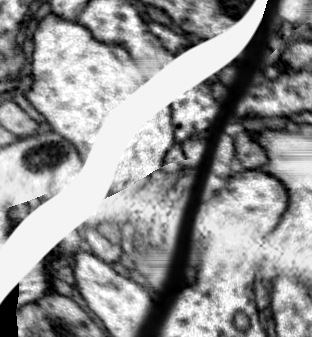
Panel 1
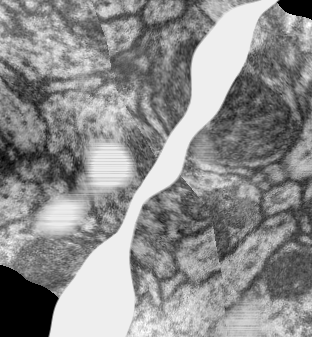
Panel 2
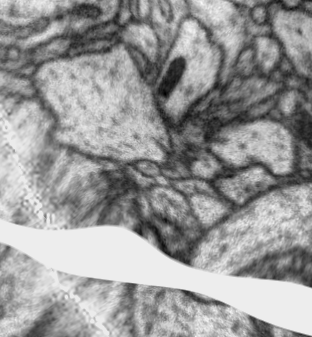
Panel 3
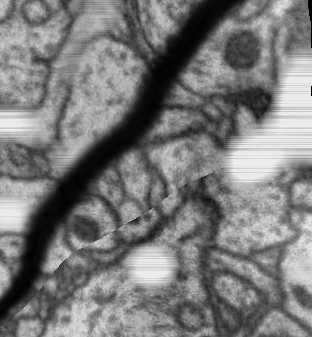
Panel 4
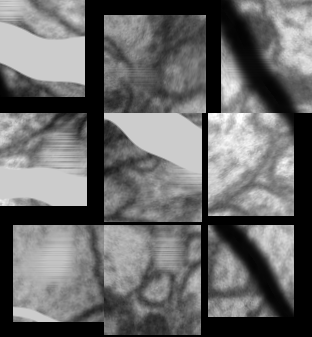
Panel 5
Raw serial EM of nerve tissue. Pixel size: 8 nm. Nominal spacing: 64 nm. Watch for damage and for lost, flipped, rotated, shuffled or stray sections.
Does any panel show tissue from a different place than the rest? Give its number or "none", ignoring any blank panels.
2

